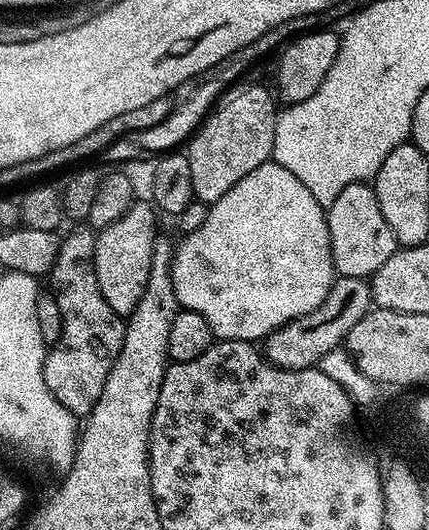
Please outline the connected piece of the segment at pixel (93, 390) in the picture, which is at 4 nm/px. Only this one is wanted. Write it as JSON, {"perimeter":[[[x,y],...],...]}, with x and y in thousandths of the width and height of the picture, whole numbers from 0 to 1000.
{"perimeter":[[[149,464],[119,502],[117,526],[121,542],[117,547],[126,555],[135,579],[142,581],[147,626],[135,647],[103,668],[96,679],[96,704],[105,711],[105,726],[114,726],[114,742],[124,742],[124,749],[133,757],[142,757],[142,764],[152,764],[152,772],[161,772],[177,787],[200,787],[226,764],[235,738],[245,734],[245,719],[282,666],[291,609],[280,596],[263,591],[263,583],[254,583],[254,568],[245,568],[245,560],[235,560],[235,538],[226,538],[221,483],[210,464]]]}

